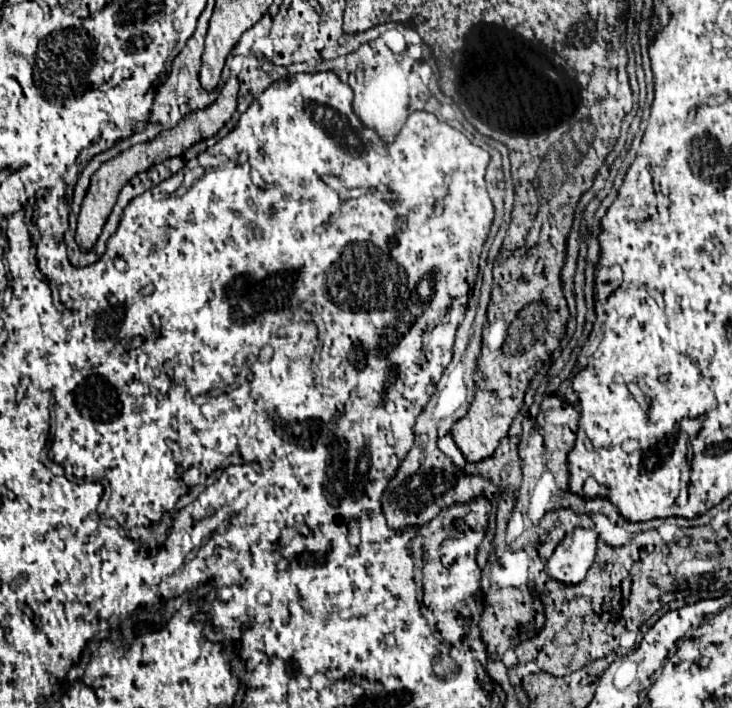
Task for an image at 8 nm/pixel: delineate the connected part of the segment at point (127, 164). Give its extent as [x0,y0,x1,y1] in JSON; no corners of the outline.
[75,76,239,250]

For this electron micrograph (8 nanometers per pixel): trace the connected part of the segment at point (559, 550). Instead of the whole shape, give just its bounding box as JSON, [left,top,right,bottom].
[547,528,597,584]

